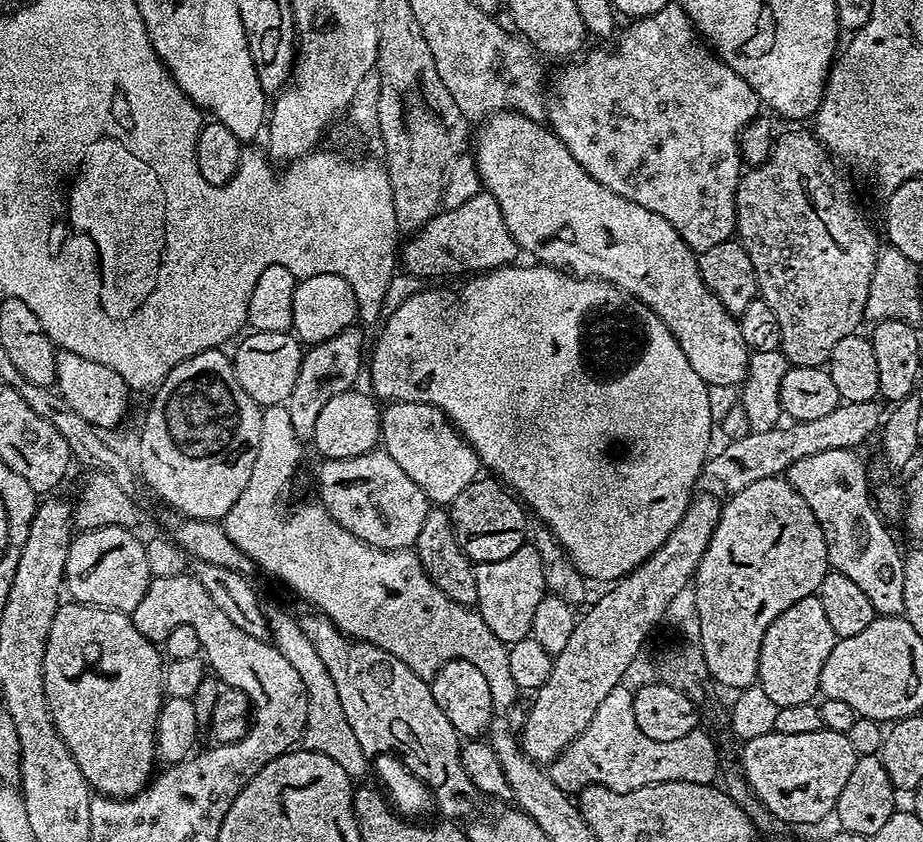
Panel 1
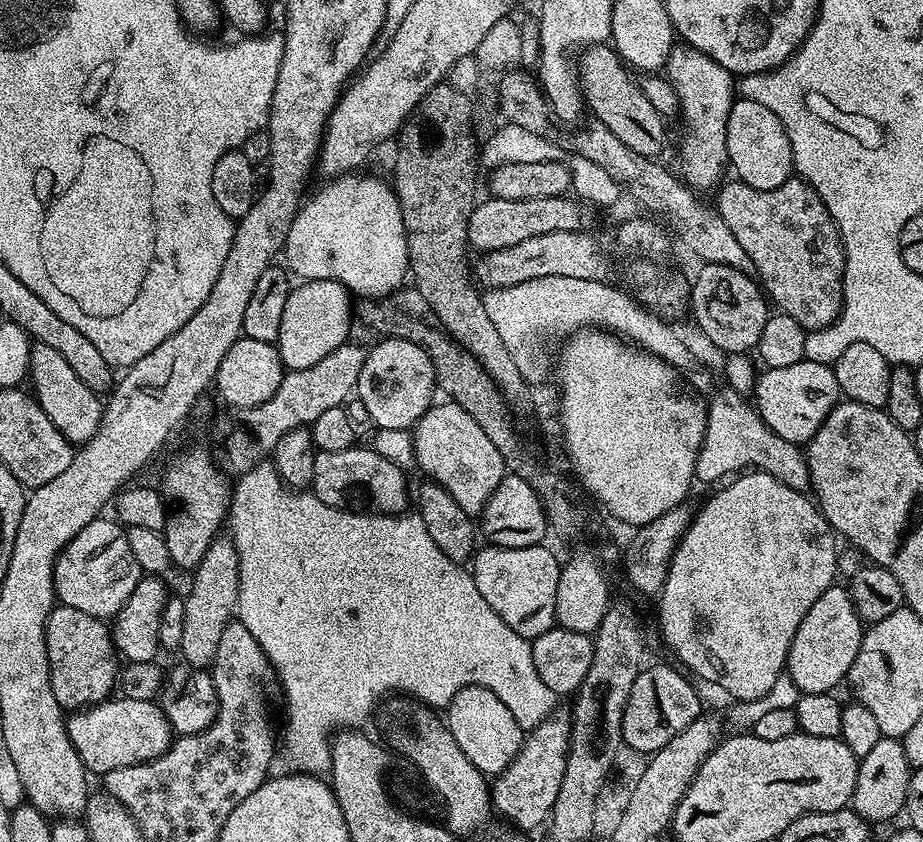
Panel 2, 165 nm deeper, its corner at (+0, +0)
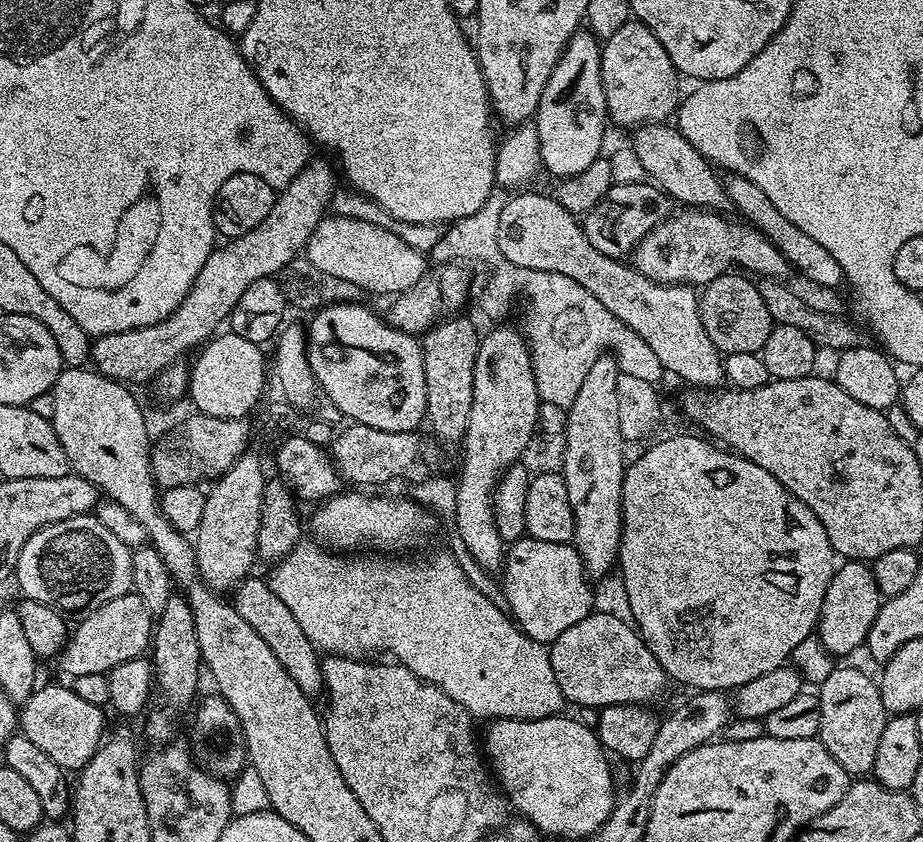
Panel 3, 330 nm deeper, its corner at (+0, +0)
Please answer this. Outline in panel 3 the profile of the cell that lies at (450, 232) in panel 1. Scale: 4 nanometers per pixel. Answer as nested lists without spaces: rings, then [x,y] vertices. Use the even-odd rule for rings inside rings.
[[[651,182],[613,184],[604,201],[594,206],[592,212],[587,212],[582,217],[582,227],[590,246],[594,246],[594,250],[602,250],[602,254],[615,260],[624,260],[635,253],[642,238],[646,238],[646,234],[650,234],[654,226],[667,220],[673,212],[673,201]]]

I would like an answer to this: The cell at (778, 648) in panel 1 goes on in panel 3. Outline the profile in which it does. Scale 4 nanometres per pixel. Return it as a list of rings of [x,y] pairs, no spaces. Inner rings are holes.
[[[850,560],[841,565],[841,568],[839,565],[832,573],[832,581],[822,602],[818,625],[822,646],[826,646],[826,650],[834,658],[848,656],[855,648],[865,647],[868,631],[882,603],[872,569],[865,561]]]

